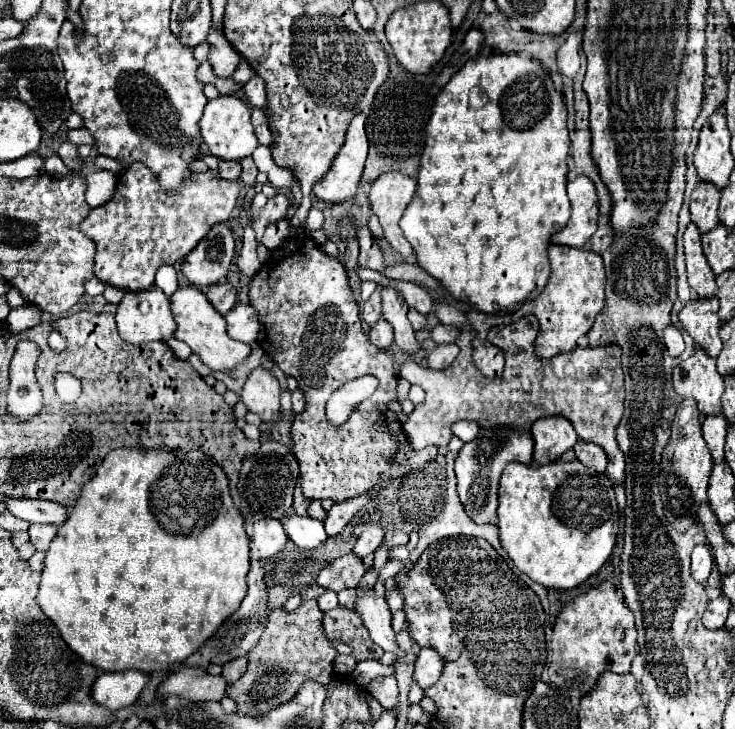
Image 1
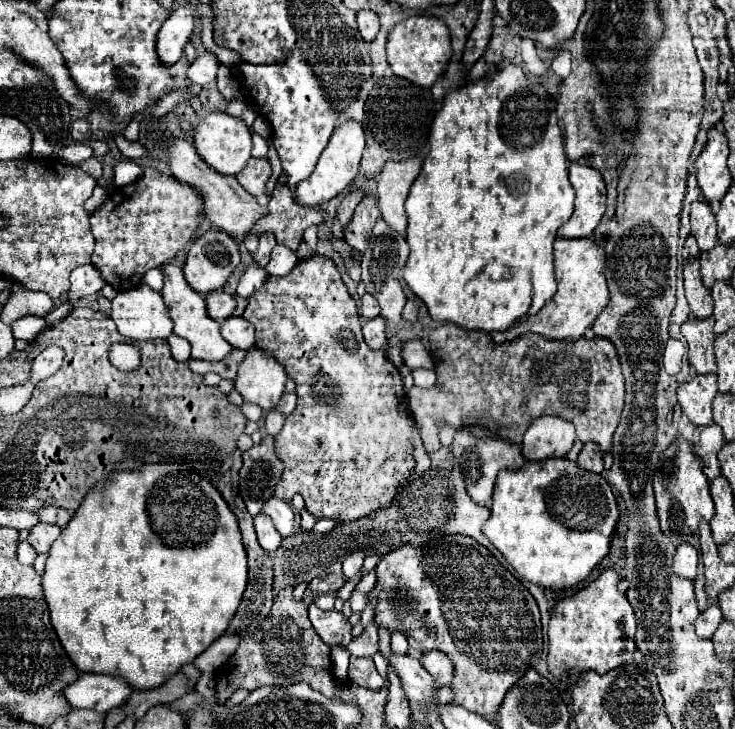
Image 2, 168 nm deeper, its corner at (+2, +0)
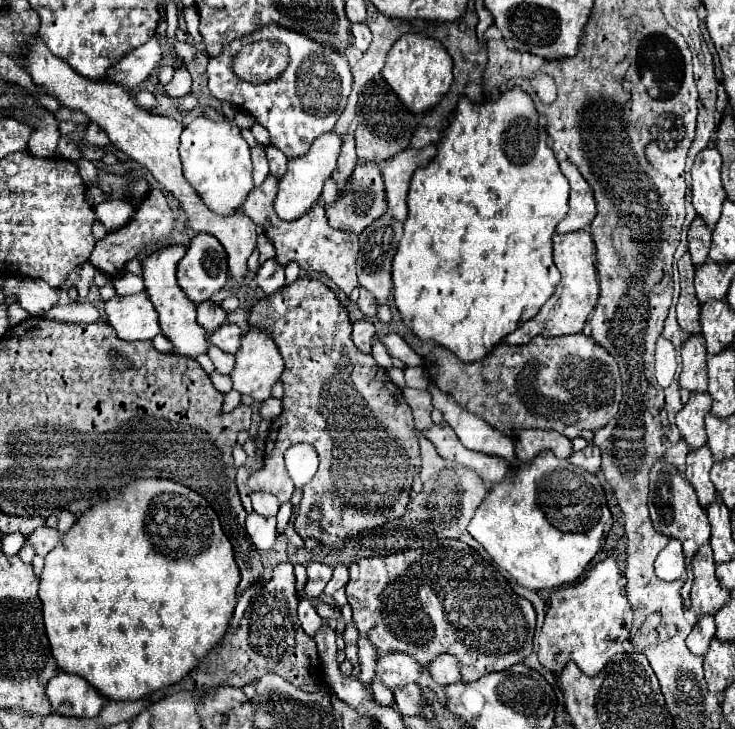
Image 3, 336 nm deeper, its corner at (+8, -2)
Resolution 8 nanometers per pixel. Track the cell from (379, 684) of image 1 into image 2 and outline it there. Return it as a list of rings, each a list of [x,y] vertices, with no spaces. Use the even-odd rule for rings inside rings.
[[[351,657],[351,661],[349,661],[349,681],[359,685],[359,687],[367,687],[367,689],[387,687],[387,681],[377,673],[371,657]]]

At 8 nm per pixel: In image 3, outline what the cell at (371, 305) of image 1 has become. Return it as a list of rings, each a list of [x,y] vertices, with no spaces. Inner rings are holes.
[[[359,287],[359,291],[361,291],[361,295],[359,295],[359,301],[357,301],[357,307],[365,313],[365,317],[375,317],[375,311],[377,311],[375,297],[365,287]]]

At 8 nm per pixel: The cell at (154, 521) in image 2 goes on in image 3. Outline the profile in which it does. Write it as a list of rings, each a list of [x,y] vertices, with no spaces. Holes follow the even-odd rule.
[[[139,479],[121,489],[119,497],[101,501],[89,511],[85,511],[85,515],[81,515],[77,523],[61,537],[61,543],[45,557],[45,567],[39,583],[39,599],[43,603],[43,623],[47,639],[51,643],[51,653],[59,669],[73,675],[81,675],[97,691],[101,691],[105,699],[135,701],[151,695],[153,691],[179,683],[191,669],[195,669],[195,665],[203,657],[209,655],[211,649],[215,649],[221,643],[229,629],[229,621],[233,617],[233,609],[237,603],[237,585],[239,569],[235,565],[233,547],[225,537],[221,523],[215,511],[209,507],[209,503],[195,491],[189,491],[187,487],[181,487],[179,483],[173,483],[169,479]]]

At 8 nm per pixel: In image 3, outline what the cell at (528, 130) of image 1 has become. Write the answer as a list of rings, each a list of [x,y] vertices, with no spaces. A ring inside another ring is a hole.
[[[515,87],[511,91],[501,93],[501,97],[497,101],[489,97],[489,101],[485,101],[481,105],[475,105],[467,99],[459,99],[455,117],[451,121],[451,125],[447,127],[441,143],[437,145],[437,157],[431,161],[431,165],[417,169],[411,179],[411,189],[409,189],[409,197],[407,197],[409,217],[405,221],[403,237],[399,241],[399,247],[397,247],[397,253],[393,259],[393,297],[395,297],[395,305],[401,313],[401,321],[421,341],[433,341],[433,343],[453,351],[463,363],[473,363],[473,361],[487,357],[521,323],[535,317],[537,311],[543,307],[543,303],[553,295],[561,275],[553,263],[551,237],[555,233],[557,223],[567,215],[567,197],[569,197],[569,183],[567,183],[565,175],[561,173],[553,151],[547,145],[547,133],[541,127],[541,119],[539,119],[535,105],[527,93],[523,93],[519,87]]]

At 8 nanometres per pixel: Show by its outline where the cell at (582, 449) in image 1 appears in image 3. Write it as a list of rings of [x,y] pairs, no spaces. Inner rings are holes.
[[[589,443],[585,449],[571,453],[569,461],[571,461],[573,465],[583,467],[583,469],[589,471],[589,473],[597,473],[597,471],[599,471],[599,465],[601,465],[601,451],[599,451],[597,445]]]

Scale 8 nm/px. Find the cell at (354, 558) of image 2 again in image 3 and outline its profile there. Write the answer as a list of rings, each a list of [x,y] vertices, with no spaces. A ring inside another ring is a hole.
[[[337,565],[337,567],[333,569],[333,577],[331,577],[331,581],[327,583],[327,587],[323,589],[323,593],[325,593],[325,595],[333,595],[337,589],[345,587],[345,583],[347,583],[347,581],[349,581],[347,567],[343,567],[343,565]]]

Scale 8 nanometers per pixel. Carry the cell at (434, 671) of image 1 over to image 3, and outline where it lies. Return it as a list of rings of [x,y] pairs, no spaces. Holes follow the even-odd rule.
[[[439,655],[431,665],[429,665],[429,673],[431,677],[439,683],[439,685],[451,685],[457,683],[461,679],[459,673],[459,659],[455,655]]]

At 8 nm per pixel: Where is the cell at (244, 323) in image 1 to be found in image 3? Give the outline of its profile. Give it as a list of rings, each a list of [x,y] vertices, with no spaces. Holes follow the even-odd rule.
[[[225,323],[221,325],[213,335],[211,335],[211,345],[219,347],[221,351],[227,351],[227,353],[235,353],[239,347],[241,347],[241,329],[237,325],[231,325],[231,323]]]

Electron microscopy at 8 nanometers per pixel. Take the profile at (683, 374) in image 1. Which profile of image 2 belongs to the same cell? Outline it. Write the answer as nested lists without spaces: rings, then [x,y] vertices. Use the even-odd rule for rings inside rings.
[[[693,375],[689,381],[681,383],[677,389],[677,399],[683,413],[695,425],[711,425],[713,423],[713,397],[717,393],[717,375]]]

